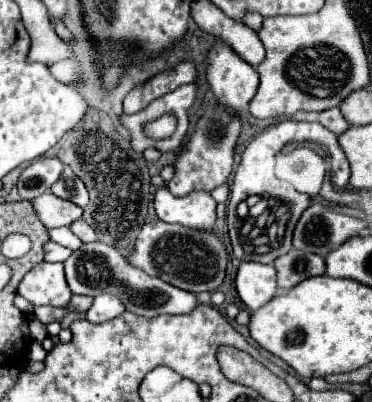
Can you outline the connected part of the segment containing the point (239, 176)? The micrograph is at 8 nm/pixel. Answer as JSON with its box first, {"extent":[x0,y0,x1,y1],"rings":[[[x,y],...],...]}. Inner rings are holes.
{"extent":[227,120,349,264],"rings":[[[283,120],[275,126],[269,126],[267,130],[263,130],[257,138],[251,140],[251,144],[245,148],[243,152],[243,158],[241,158],[241,164],[237,166],[237,172],[235,172],[235,180],[233,180],[233,186],[231,186],[231,196],[229,196],[229,208],[227,208],[227,222],[229,222],[229,238],[231,238],[231,246],[233,246],[233,256],[237,260],[251,260],[251,262],[261,262],[261,264],[271,264],[273,258],[285,254],[291,250],[291,236],[293,236],[293,228],[299,220],[299,216],[303,214],[303,210],[311,204],[311,198],[307,194],[299,194],[297,190],[293,190],[293,186],[289,186],[287,182],[279,180],[277,174],[273,174],[273,158],[277,156],[277,150],[281,150],[287,142],[288,144],[298,144],[294,150],[301,148],[301,146],[313,146],[315,150],[319,150],[315,144],[318,142],[303,142],[305,138],[309,138],[309,134],[329,134],[329,152],[331,152],[331,158],[329,154],[329,166],[333,164],[333,180],[335,180],[335,186],[337,188],[345,188],[349,184],[349,162],[345,158],[345,152],[341,150],[339,142],[337,142],[337,136],[327,130],[325,126],[317,124],[317,122],[295,122],[295,120]],[[251,194],[257,194],[265,200],[269,200],[269,220],[259,220],[255,224],[255,228],[243,236],[241,234],[241,222],[235,214],[235,208],[241,200],[245,200],[247,196]]]}

